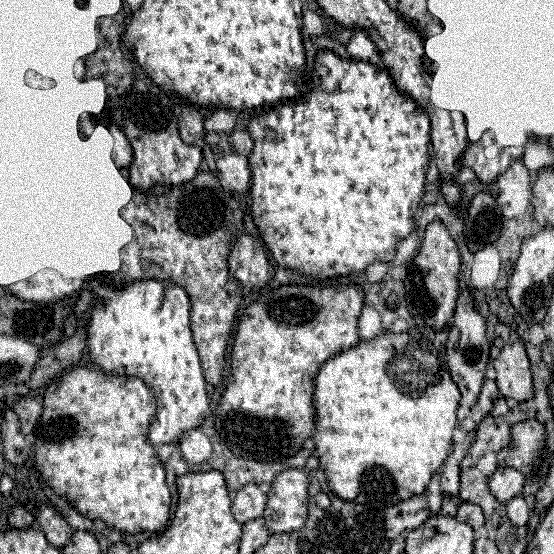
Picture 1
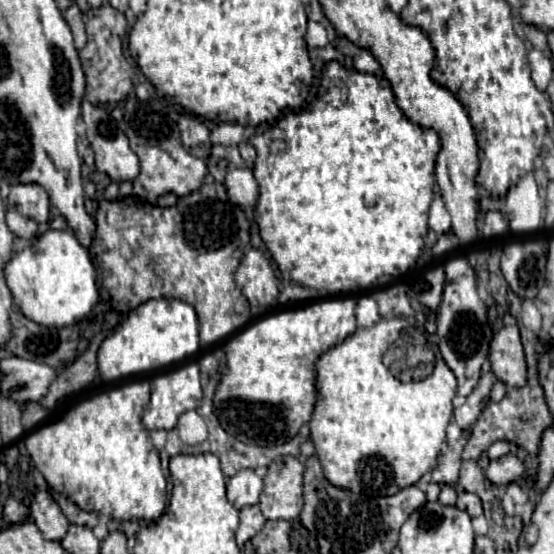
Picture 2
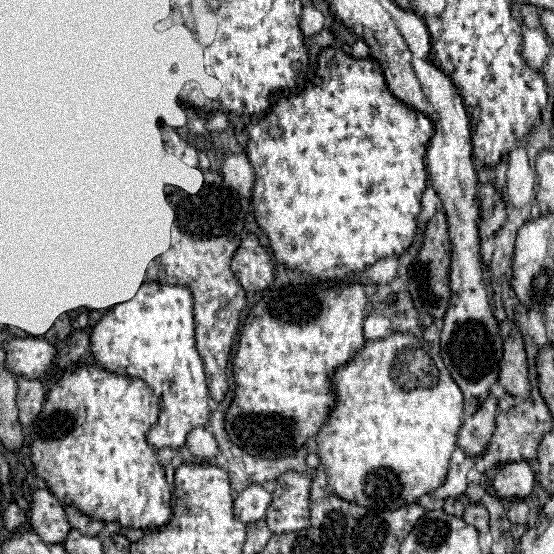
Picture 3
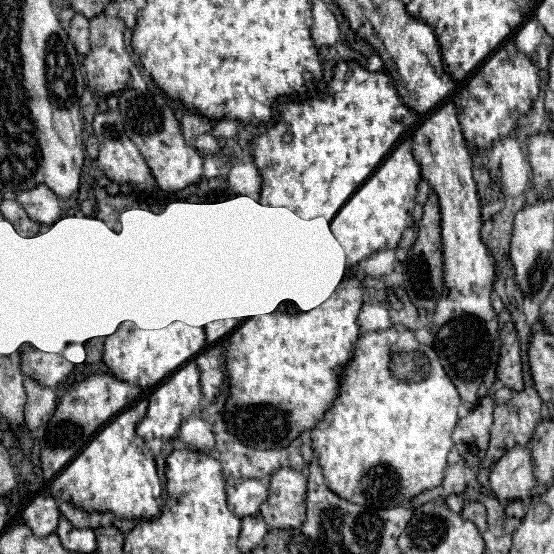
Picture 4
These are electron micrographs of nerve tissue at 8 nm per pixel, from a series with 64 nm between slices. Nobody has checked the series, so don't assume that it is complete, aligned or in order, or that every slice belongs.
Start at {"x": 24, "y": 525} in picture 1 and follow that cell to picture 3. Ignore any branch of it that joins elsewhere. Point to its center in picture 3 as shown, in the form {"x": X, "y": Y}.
{"x": 14, "y": 519}

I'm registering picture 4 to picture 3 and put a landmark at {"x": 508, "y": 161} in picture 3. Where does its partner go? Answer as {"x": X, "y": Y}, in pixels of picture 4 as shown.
{"x": 501, "y": 154}

